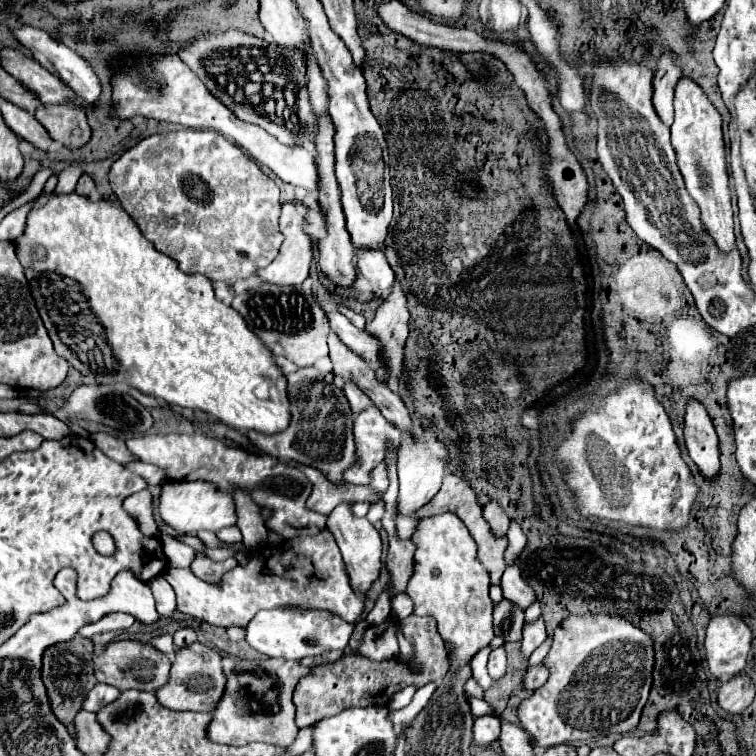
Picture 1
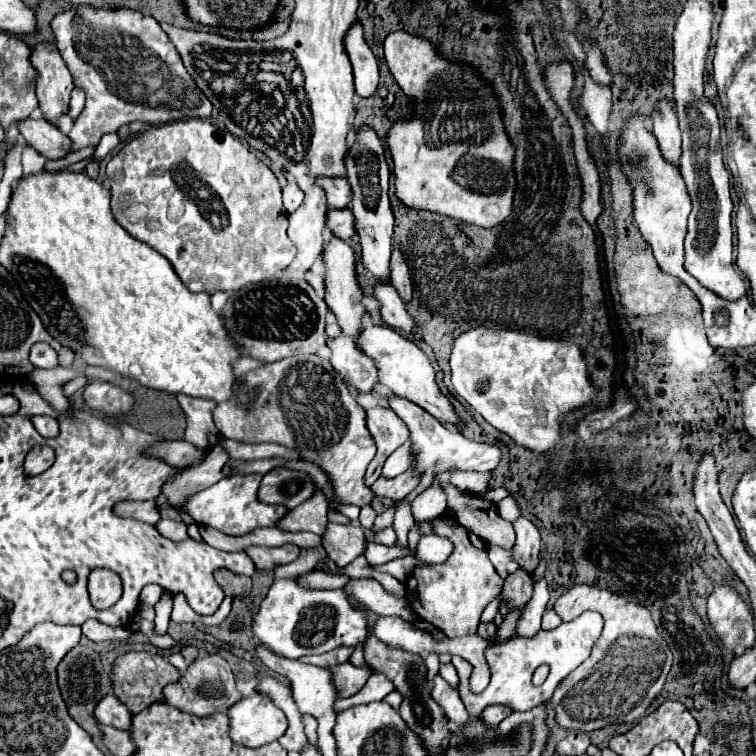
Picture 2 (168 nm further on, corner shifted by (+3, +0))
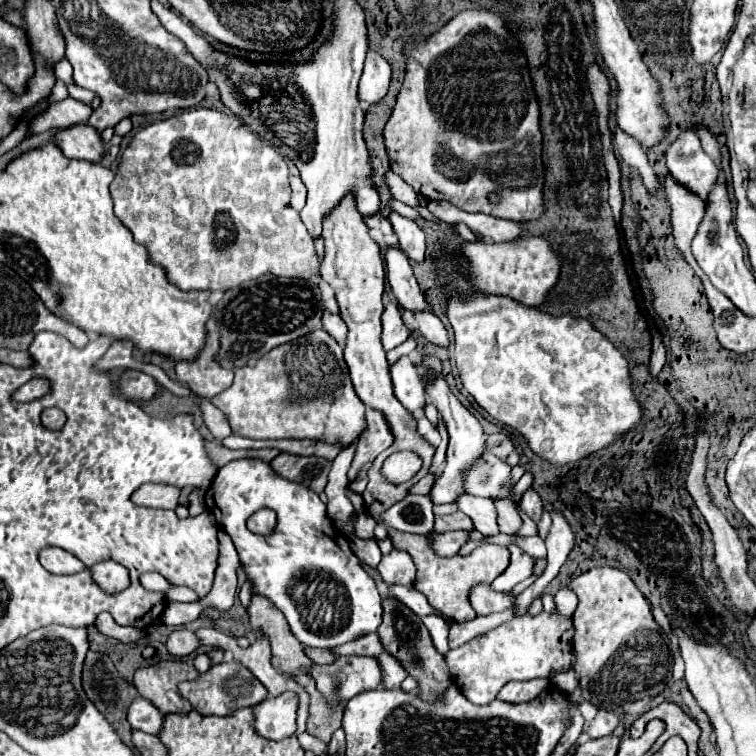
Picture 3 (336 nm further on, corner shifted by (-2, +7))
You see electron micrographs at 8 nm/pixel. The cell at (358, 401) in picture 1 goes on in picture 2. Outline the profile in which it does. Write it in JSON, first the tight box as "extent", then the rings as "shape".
{"extent":[328,336,386,394],"shape":[[[340,336],[336,340],[328,340],[328,346],[332,348],[332,366],[336,372],[344,378],[350,392],[364,394],[370,392],[374,386],[380,390],[386,390],[378,384],[378,374],[374,368],[374,362],[366,358],[348,336]]]}

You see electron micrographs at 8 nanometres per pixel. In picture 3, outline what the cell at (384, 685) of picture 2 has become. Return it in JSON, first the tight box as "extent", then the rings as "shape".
{"extent":[377,653,407,689],"shape":[[[383,653],[383,655],[379,655],[377,657],[383,665],[383,677],[385,677],[385,681],[383,681],[383,687],[385,689],[393,689],[393,687],[399,687],[401,685],[401,681],[407,677],[407,671],[403,669],[403,665],[393,657],[393,655],[389,655],[389,653]]]}

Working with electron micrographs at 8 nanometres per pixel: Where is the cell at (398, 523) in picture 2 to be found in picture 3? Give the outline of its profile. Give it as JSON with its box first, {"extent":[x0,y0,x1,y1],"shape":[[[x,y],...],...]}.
{"extent":[411,474,435,495],"shape":[[[428,474],[427,477],[423,477],[417,485],[413,485],[411,493],[419,493],[419,495],[427,495],[435,485],[435,477],[431,474]]]}

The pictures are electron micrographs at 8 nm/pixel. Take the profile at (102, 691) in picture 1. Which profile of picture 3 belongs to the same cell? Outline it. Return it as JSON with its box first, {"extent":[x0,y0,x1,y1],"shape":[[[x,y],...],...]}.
{"extent":[127,697,165,735],"shape":[[[137,697],[129,707],[127,719],[129,719],[133,729],[139,729],[139,731],[151,733],[151,735],[159,735],[165,715],[157,707],[153,707],[147,699]]]}

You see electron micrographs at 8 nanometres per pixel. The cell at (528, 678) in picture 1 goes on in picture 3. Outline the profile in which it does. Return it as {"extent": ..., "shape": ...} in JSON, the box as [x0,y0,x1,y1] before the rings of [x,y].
{"extent":[445,613,574,705],"shape":[[[541,613],[537,617],[517,617],[473,637],[445,655],[453,683],[475,705],[487,705],[493,701],[497,691],[507,681],[529,681],[535,677],[549,677],[551,671],[569,671],[574,658],[571,619],[551,613]]]}

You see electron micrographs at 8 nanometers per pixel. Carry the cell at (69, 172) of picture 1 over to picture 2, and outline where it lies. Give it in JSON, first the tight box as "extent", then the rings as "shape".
{"extent":[92,132,118,162],"shape":[[[116,132],[102,136],[100,144],[96,146],[96,150],[94,150],[94,154],[92,154],[94,162],[100,162],[100,160],[102,160],[106,154],[110,154],[116,146],[118,146],[118,134],[116,134]]]}

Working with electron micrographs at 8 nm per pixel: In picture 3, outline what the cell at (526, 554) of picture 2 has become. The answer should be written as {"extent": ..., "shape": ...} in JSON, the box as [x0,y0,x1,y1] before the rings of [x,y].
{"extent":[521,487,543,521],"shape":[[[529,487],[529,489],[525,491],[523,501],[521,501],[521,507],[523,507],[523,511],[525,511],[525,513],[527,513],[533,521],[539,521],[539,519],[541,519],[541,513],[543,513],[543,503],[541,503],[539,493],[537,493],[533,487]]]}

